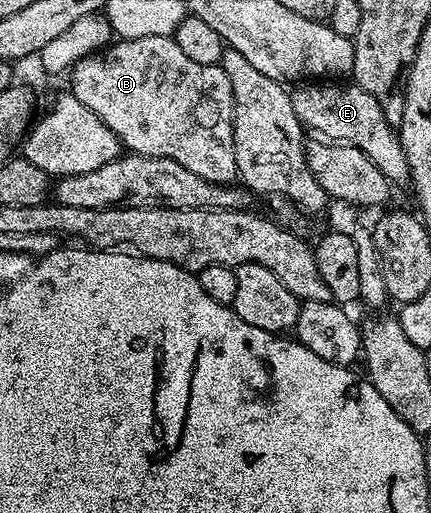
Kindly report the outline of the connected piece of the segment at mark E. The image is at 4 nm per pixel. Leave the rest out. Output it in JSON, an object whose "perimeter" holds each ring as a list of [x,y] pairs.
{"perimeter":[[[306,83],[291,92],[293,108],[296,117],[301,121],[305,128],[318,131],[323,138],[336,143],[345,143],[360,149],[376,164],[381,172],[384,173],[391,184],[404,185],[410,183],[410,166],[408,165],[407,155],[402,147],[401,139],[398,138],[397,130],[393,124],[387,121],[387,117],[383,112],[382,103],[378,99],[372,97],[364,88],[358,84],[348,83],[348,85],[333,85],[330,83]]]}

